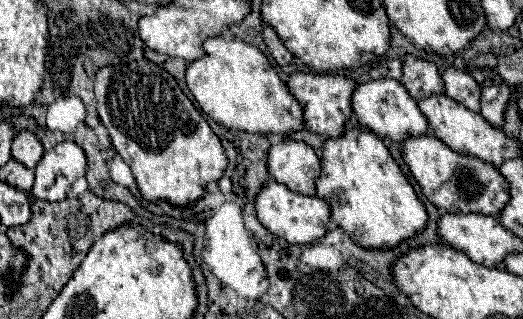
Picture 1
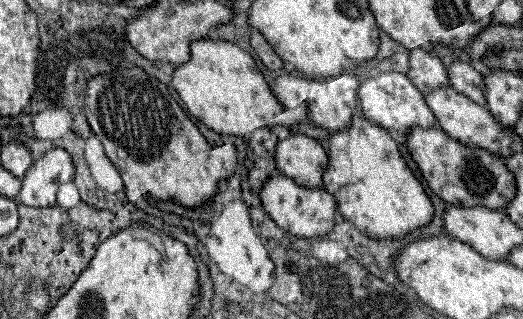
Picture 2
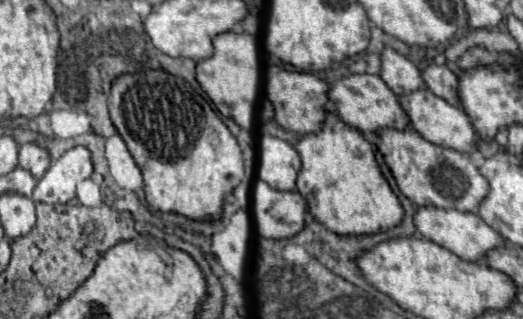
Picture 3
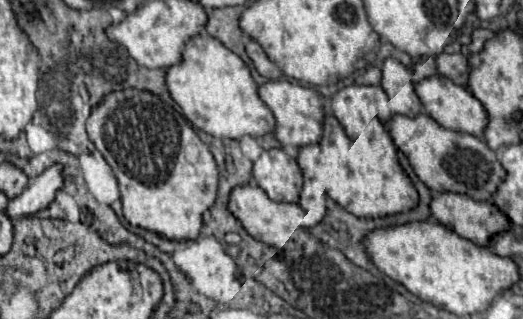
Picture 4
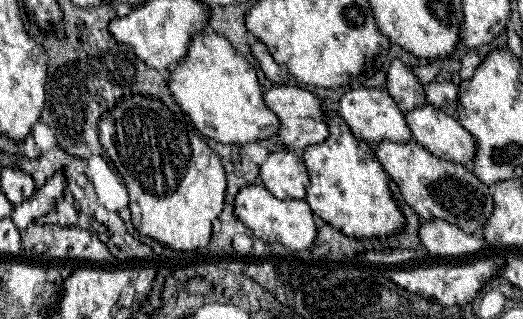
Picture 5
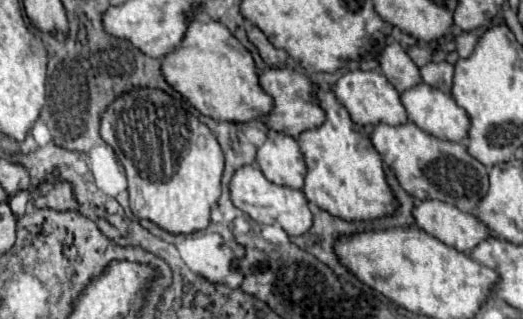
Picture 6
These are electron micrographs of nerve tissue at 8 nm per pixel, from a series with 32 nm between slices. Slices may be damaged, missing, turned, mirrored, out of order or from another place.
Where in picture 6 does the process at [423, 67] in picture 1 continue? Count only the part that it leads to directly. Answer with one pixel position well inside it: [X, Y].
[396, 65]

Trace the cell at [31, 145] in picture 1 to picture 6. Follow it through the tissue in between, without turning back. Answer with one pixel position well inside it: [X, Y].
[13, 178]

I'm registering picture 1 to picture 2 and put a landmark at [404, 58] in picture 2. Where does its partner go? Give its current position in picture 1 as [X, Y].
[395, 63]

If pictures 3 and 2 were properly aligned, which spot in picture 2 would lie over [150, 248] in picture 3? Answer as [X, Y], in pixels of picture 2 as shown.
[144, 241]

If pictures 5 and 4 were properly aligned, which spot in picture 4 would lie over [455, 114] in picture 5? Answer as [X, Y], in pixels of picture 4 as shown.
[462, 82]

